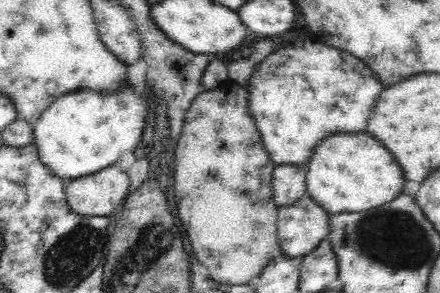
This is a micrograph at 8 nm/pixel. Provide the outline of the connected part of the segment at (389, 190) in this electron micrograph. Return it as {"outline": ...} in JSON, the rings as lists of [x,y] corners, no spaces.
{"outline":[[[368,132],[327,137],[315,147],[307,166],[306,194],[329,215],[376,209],[399,197],[408,184],[391,152]]]}

